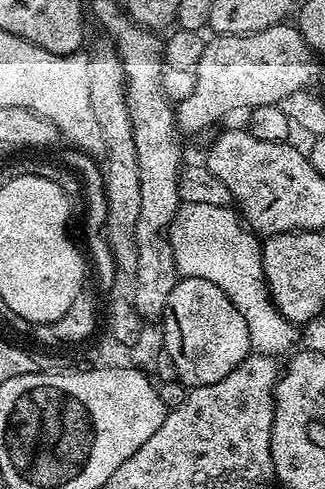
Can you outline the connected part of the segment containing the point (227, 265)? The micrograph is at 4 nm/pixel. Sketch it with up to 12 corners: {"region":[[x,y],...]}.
{"region":[[184,203],[168,228],[181,276],[214,281],[253,352],[297,324],[268,292],[261,240],[232,207]]}

